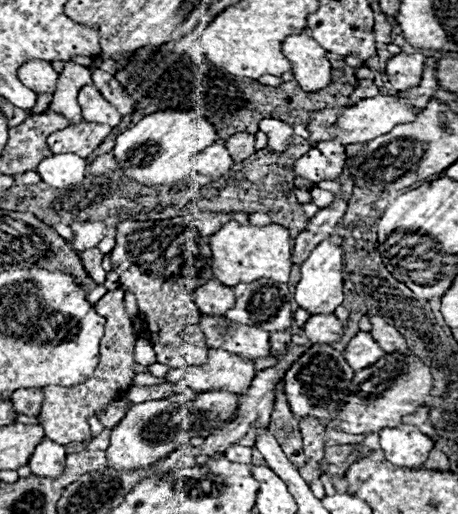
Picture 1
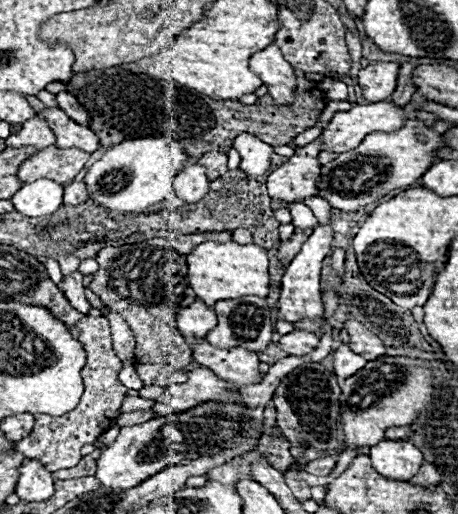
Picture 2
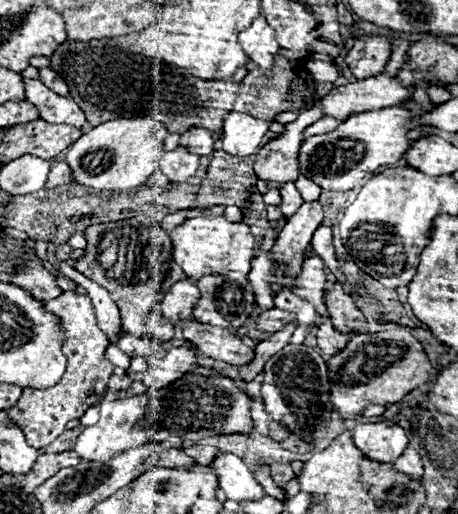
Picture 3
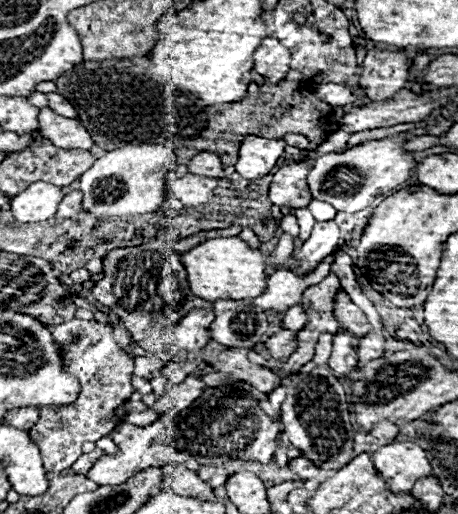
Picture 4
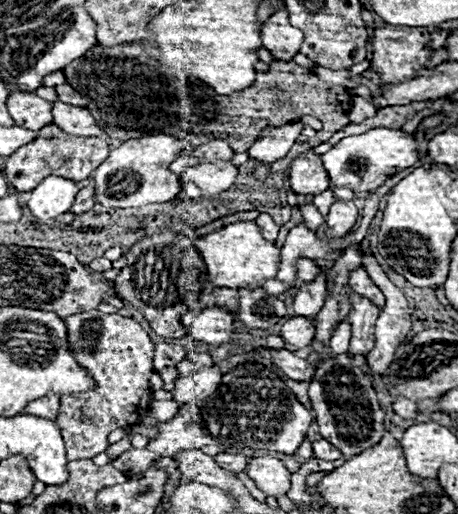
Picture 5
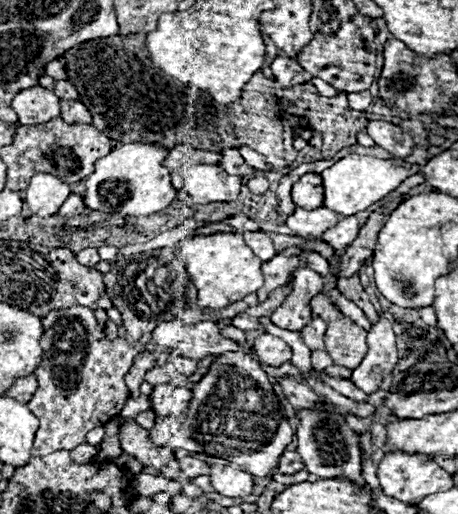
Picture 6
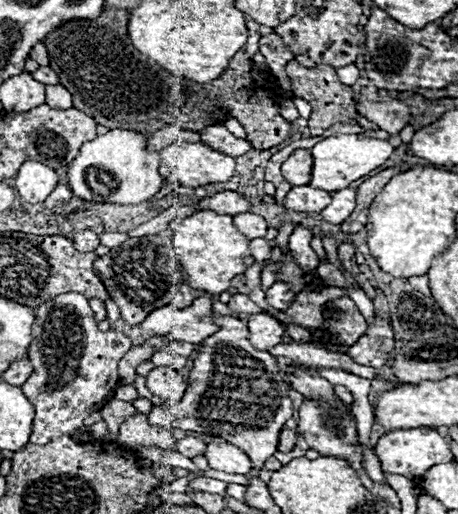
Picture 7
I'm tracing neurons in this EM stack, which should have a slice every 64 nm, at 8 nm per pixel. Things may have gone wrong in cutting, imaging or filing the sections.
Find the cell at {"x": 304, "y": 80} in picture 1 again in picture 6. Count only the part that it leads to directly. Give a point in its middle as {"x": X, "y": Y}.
{"x": 287, "y": 25}

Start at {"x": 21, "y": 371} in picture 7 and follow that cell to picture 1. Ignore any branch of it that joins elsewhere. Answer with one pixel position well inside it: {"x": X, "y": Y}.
{"x": 27, "y": 402}

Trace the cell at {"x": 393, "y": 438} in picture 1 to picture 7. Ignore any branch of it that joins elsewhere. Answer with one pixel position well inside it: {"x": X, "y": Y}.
{"x": 408, "y": 453}

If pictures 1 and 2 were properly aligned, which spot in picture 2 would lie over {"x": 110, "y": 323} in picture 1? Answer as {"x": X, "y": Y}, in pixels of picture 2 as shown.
{"x": 93, "y": 348}

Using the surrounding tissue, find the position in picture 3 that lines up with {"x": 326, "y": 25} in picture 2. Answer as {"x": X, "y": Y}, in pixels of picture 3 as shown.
{"x": 314, "y": 3}

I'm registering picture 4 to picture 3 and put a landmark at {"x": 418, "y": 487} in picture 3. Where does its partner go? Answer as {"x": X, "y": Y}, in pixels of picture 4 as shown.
{"x": 436, "y": 508}

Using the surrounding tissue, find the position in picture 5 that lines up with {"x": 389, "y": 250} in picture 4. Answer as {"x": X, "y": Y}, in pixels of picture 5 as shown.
{"x": 407, "y": 231}

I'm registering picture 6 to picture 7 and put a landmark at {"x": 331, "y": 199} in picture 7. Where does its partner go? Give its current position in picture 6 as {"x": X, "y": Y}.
{"x": 340, "y": 223}

